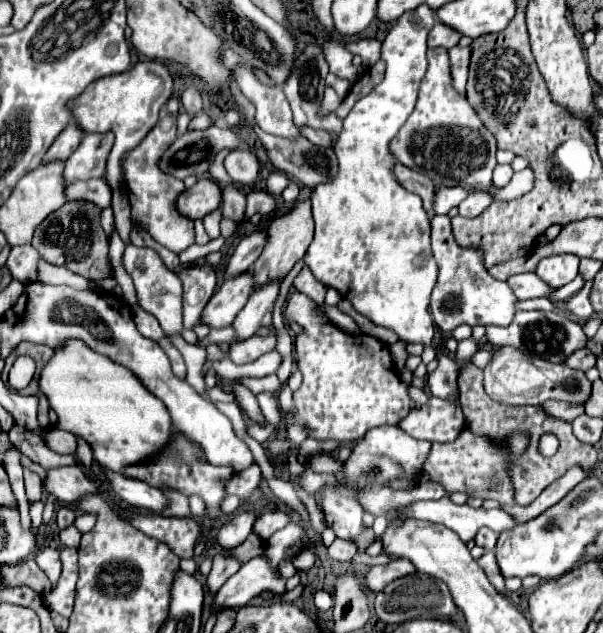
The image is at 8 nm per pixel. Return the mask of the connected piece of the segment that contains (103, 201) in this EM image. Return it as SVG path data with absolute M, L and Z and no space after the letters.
M76 180L76 184L68 184L66 198L68 200L90 200L100 208L108 208L112 204L112 188L100 180Z

